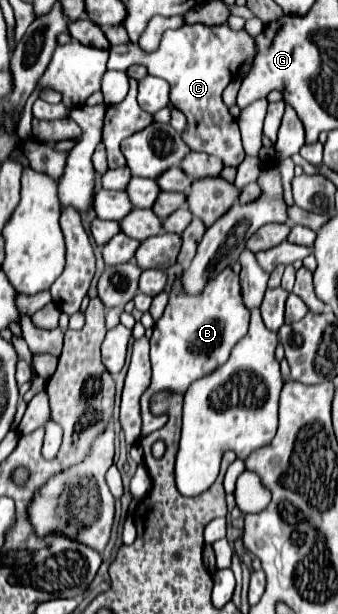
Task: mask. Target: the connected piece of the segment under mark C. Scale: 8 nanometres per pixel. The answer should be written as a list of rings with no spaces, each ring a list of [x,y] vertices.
[[[185,24],[177,30],[167,30],[155,52],[143,52],[139,44],[133,42],[111,46],[107,68],[125,72],[129,66],[141,64],[151,76],[167,80],[171,86],[171,104],[177,110],[181,110],[187,118],[183,142],[195,152],[217,156],[223,162],[223,166],[239,166],[245,158],[245,152],[237,119],[231,118],[231,114],[219,114],[219,100],[245,58],[255,58],[255,42],[245,30],[235,32],[227,24]]]

